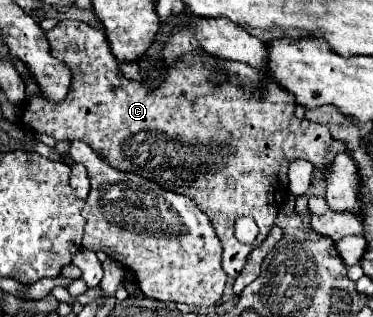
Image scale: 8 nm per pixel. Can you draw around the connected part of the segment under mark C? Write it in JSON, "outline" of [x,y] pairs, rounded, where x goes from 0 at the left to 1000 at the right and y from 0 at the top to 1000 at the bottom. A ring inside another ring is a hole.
{"outline":[[[161,66],[139,98],[123,98],[118,104],[129,136],[134,136],[134,167],[139,180],[150,180],[155,192],[166,192],[188,224],[193,224],[193,281],[182,287],[182,306],[172,306],[172,319],[161,325],[134,325],[118,300],[80,300],[64,325],[64,350],[59,350],[59,369],[54,369],[54,388],[59,401],[80,401],[80,413],[91,420],[107,420],[107,426],[134,426],[145,432],[150,445],[225,445],[236,451],[257,489],[279,495],[279,508],[290,508],[290,521],[300,521],[311,539],[332,539],[332,546],[370,546],[402,571],[418,571],[424,584],[434,584],[440,596],[456,596],[456,603],[472,603],[472,609],[493,609],[504,621],[515,621],[515,634],[558,678],[558,691],[568,697],[574,722],[579,722],[579,741],[590,748],[590,767],[601,779],[601,798],[595,798],[595,849],[606,855],[611,874],[633,880],[638,861],[649,855],[654,830],[660,830],[660,811],[670,804],[670,792],[697,773],[718,729],[729,722],[735,710],[735,685],[740,685],[740,666],[751,653],[751,640],[761,640],[767,628],[767,609],[772,609],[772,521],[783,502],[820,502],[842,521],[863,521],[869,514],[869,495],[874,495],[874,476],[885,464],[885,413],[874,394],[853,394],[853,388],[831,388],[831,382],[799,382],[788,369],[788,300],[772,293],[761,274],[751,274],[740,256],[729,256],[718,237],[702,237],[702,224],[660,205],[660,199],[633,199],[633,192],[617,192],[617,186],[584,186],[574,174],[563,174],[558,161],[547,155],[520,155],[515,167],[504,167],[499,180],[488,180],[483,192],[466,192],[461,205],[450,205],[445,230],[440,230],[440,249],[429,268],[418,268],[413,281],[397,281],[386,262],[375,256],[349,256],[327,237],[322,224],[322,205],[311,192],[311,180],[300,174],[295,161],[295,142],[284,129],[284,110],[268,98],[268,91],[252,91],[220,66]],[[579,199],[590,199],[595,211],[595,237],[601,237],[601,256],[595,262],[579,262],[568,256],[568,243],[579,237]],[[643,678],[670,678],[686,691],[692,716],[697,716],[697,735],[686,748],[686,760],[676,773],[654,773],[643,767],[633,748],[627,748],[627,697],[633,685]]]}

